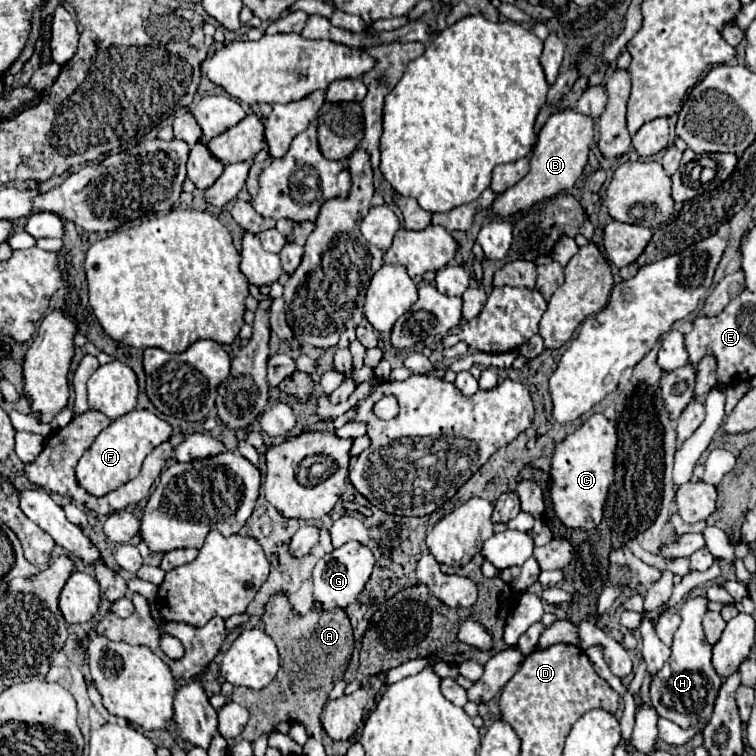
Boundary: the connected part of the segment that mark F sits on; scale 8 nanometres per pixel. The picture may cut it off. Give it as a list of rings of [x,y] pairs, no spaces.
[[[131,410],[119,416],[95,438],[95,442],[81,456],[77,464],[79,484],[95,496],[103,496],[111,492],[113,488],[117,488],[117,484],[125,484],[125,480],[131,480],[133,476],[137,476],[143,458],[155,446],[167,442],[169,436],[171,436],[171,426],[149,410]]]

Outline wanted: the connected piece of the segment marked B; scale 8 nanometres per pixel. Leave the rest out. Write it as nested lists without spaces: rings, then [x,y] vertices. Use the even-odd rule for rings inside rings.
[[[561,110],[561,112],[551,114],[539,132],[539,140],[535,144],[529,174],[493,202],[495,212],[501,216],[509,216],[519,210],[527,210],[533,204],[545,198],[551,198],[563,190],[573,188],[573,184],[579,180],[587,164],[589,146],[593,138],[595,138],[595,120],[591,116],[581,114],[577,110]]]

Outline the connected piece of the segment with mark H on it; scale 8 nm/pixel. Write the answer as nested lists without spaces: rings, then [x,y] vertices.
[[[705,596],[689,598],[681,608],[681,624],[675,632],[671,656],[665,662],[665,666],[653,676],[651,682],[651,704],[655,706],[657,714],[661,718],[667,718],[681,728],[687,728],[691,724],[707,722],[713,714],[713,704],[721,688],[721,676],[715,672],[711,664],[711,644],[705,640],[703,632],[703,616],[707,614],[709,600]]]

